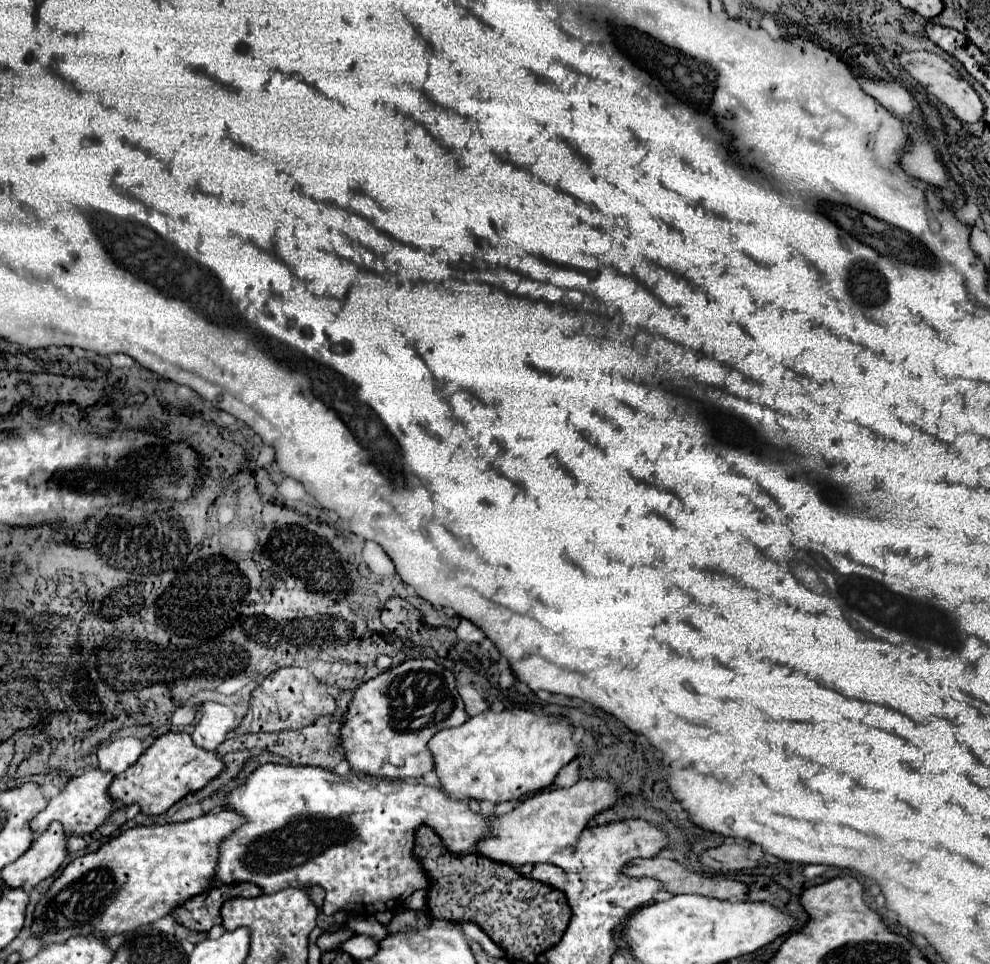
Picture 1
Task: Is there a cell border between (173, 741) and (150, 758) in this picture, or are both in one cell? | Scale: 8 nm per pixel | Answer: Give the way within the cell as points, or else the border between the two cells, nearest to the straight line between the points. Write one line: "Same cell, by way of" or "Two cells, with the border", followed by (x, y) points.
Same cell, by way of (154, 751)

